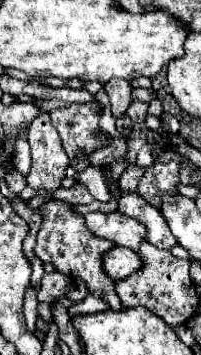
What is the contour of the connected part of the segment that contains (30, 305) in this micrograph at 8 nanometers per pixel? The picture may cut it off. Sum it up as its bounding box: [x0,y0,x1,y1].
[25,287,37,331]

